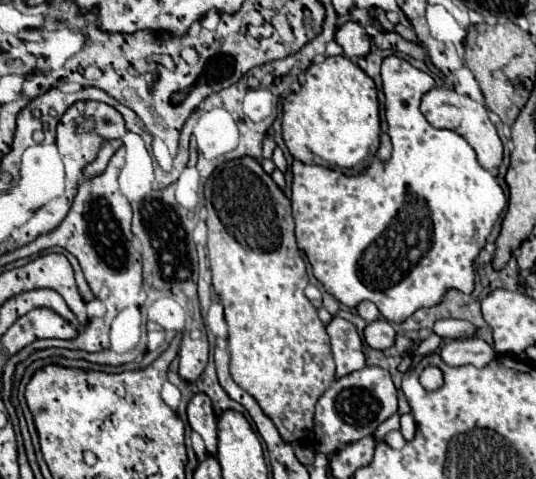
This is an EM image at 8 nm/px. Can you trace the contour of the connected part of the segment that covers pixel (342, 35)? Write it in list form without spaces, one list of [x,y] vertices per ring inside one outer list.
[[[346,21],[342,27],[338,27],[336,43],[348,57],[366,57],[372,47],[372,39],[364,31],[364,27],[354,21]]]

